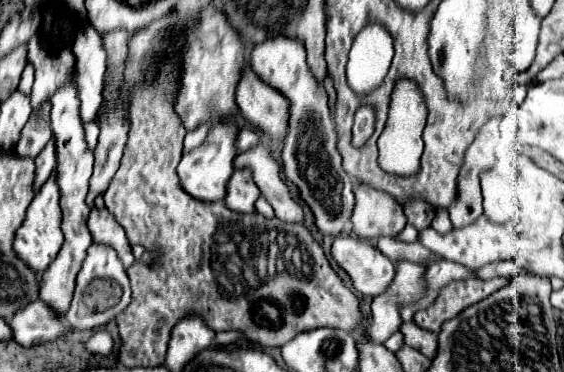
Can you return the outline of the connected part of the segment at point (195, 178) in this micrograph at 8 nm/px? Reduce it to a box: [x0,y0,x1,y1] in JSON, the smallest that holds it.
[177,119,239,201]

